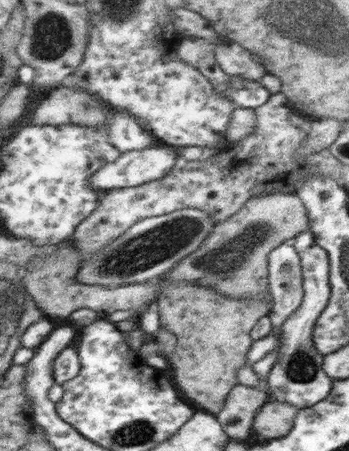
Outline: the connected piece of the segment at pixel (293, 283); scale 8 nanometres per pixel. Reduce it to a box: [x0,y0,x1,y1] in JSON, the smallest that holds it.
[267,242,303,339]

